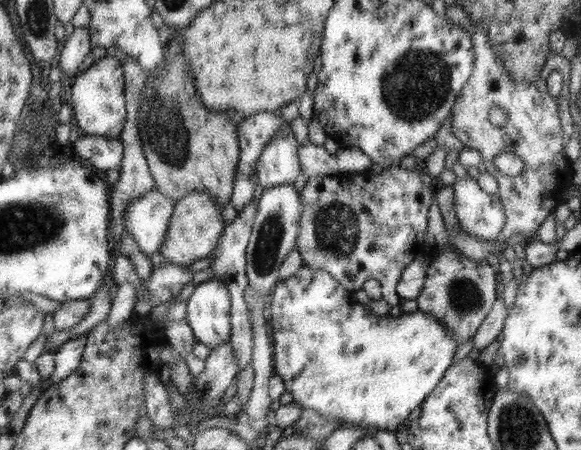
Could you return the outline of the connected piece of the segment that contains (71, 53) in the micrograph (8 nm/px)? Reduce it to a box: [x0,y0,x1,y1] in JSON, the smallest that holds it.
[59,28,93,76]

